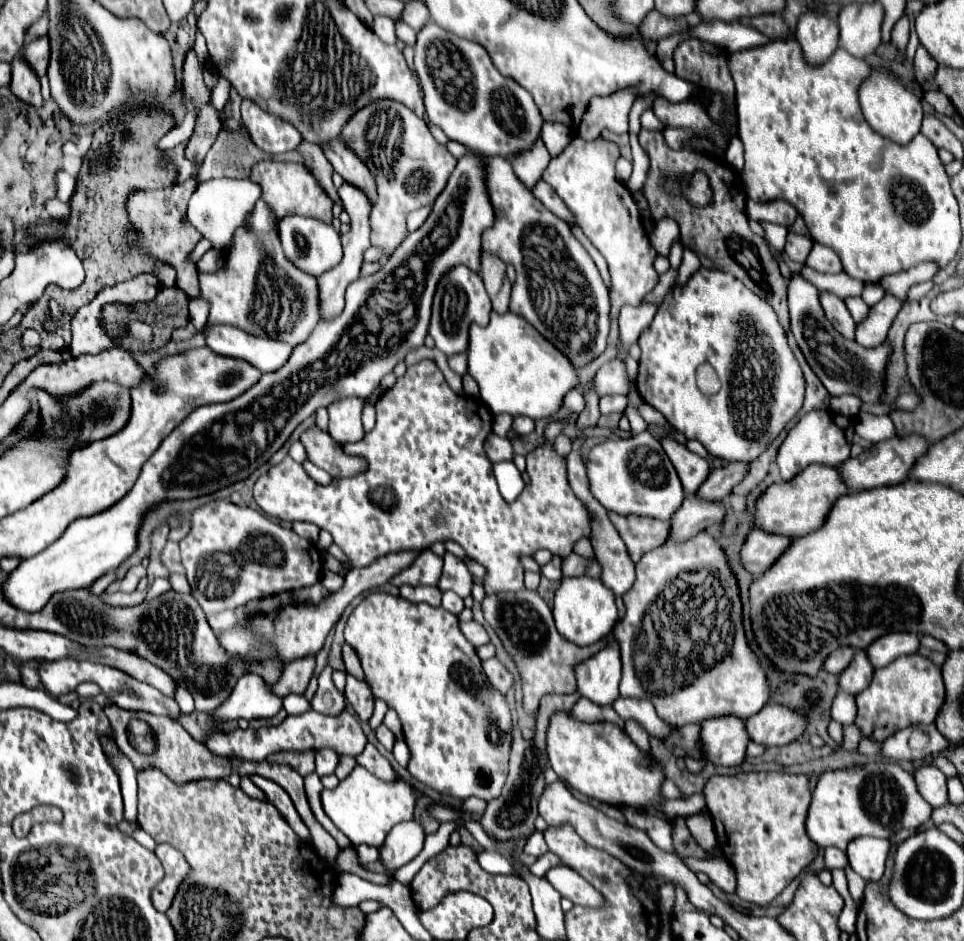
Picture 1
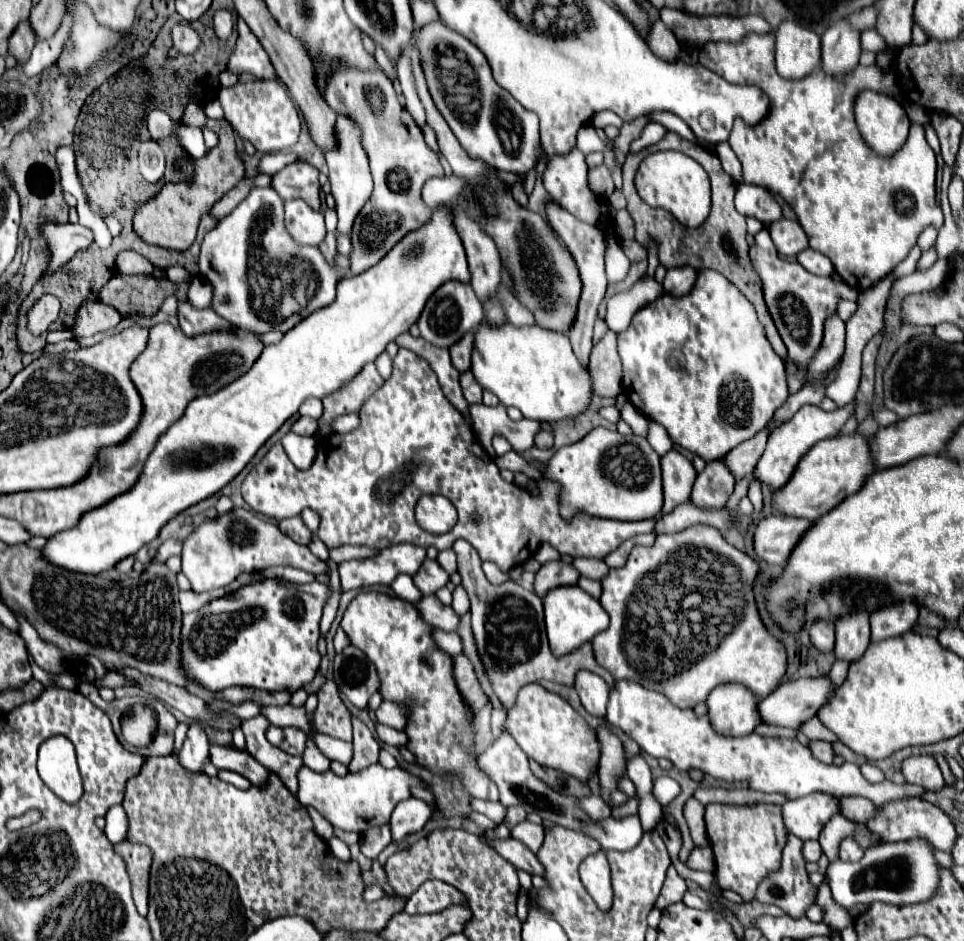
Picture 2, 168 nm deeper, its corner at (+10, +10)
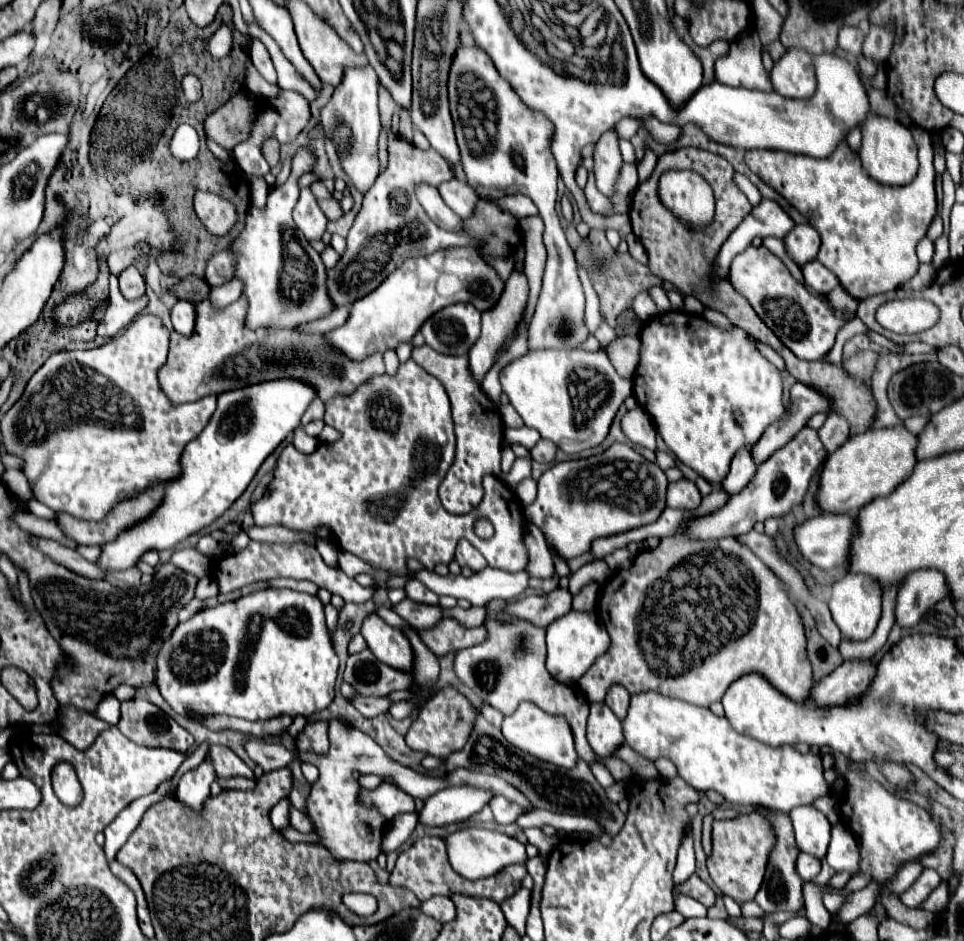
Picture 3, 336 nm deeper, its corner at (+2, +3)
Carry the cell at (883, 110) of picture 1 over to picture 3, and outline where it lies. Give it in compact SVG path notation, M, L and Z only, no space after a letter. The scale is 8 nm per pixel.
M874 115L864 121L860 159L862 159L866 173L870 173L872 179L886 183L886 185L906 185L918 171L916 143L912 139L910 129L902 125L900 121L884 117L884 115Z

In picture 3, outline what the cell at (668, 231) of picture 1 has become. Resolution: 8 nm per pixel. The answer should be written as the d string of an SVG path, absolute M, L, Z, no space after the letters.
M650 291L638 293L636 299L634 299L634 303L632 303L632 307L634 307L634 311L638 313L638 317L640 317L642 321L650 321L652 317L658 315L658 309L656 309L656 303L654 303Z

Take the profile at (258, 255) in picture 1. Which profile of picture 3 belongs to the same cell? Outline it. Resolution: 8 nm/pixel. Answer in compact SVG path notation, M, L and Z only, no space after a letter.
M300 149L294 163L298 163L298 169L292 169L292 175L284 185L268 193L266 207L260 209L250 205L244 229L228 245L228 251L236 257L234 277L244 283L242 297L248 301L244 325L248 329L292 329L300 323L322 319L334 311L334 301L328 293L328 269L322 263L320 253L316 253L298 227L294 227L292 219L298 201L296 179L312 169L314 159L308 149Z

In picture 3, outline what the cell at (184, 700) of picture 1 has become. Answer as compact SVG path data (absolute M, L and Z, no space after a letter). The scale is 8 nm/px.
M172 779L160 783L158 791L146 795L146 797L140 797L136 801L132 801L126 811L122 811L114 821L112 825L108 825L104 829L104 835L106 835L106 843L104 843L104 851L106 851L106 857L108 861L116 857L118 849L126 843L126 839L130 837L130 833L138 827L142 815L146 813L146 809L158 801L162 801L168 793L170 793L170 787L172 787Z

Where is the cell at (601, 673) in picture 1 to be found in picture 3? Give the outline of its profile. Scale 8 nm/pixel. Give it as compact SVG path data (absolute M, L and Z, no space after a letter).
M604 701L590 703L588 743L592 745L592 749L598 755L608 757L622 741L622 725L620 719L612 713L612 709Z

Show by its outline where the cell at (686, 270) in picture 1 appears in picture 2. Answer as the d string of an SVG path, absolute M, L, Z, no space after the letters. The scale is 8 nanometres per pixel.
M688 266L672 268L666 272L664 292L670 296L686 296L686 292L690 292L690 288L694 288L694 280L696 280L696 272L692 268L688 268Z

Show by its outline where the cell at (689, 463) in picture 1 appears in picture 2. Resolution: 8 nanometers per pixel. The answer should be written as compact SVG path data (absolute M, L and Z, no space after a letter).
M670 450L662 456L662 488L664 488L664 506L662 514L672 512L678 504L690 500L690 488L696 480L696 470L688 458L680 452Z

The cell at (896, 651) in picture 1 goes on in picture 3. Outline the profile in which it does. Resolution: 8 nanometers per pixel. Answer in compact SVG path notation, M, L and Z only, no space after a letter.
M914 571L896 597L896 625L916 627L926 613L946 597L946 583L938 571Z

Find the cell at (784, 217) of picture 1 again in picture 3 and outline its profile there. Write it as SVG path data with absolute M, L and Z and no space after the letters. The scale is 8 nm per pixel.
M762 199L738 225L738 229L722 245L716 259L716 273L726 275L732 259L742 253L754 237L784 237L794 227L794 221L782 211L776 201Z

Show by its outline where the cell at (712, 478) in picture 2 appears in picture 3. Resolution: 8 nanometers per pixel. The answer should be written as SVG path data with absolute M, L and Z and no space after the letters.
M746 447L746 449L738 451L738 455L734 455L734 459L730 463L730 471L720 481L718 487L722 491L726 491L728 495L736 495L736 493L742 491L742 487L748 485L748 481L752 479L754 471L756 471L756 465L754 465L754 461L750 457L750 449Z

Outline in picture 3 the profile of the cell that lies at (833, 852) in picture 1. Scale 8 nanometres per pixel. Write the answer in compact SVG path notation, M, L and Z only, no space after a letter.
M800 853L798 861L796 861L796 869L798 869L798 875L802 877L802 881L814 881L814 877L820 873L820 861L814 855Z

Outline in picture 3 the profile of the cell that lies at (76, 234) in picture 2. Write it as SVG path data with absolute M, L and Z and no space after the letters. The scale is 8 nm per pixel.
M140 201L134 207L132 215L122 217L118 223L114 223L110 227L110 233L96 241L94 251L106 257L112 251L130 247L132 243L146 243L162 251L178 245L170 231L166 215L150 201Z

